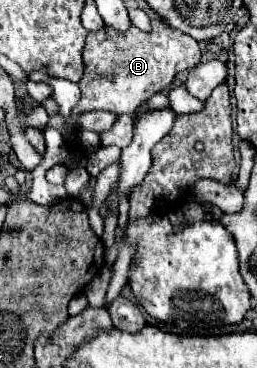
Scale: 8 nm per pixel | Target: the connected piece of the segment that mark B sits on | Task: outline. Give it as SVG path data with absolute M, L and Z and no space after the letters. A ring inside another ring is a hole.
M154 18L152 30L144 32L130 26L126 34L118 34L118 30L104 26L98 32L88 32L84 46L84 76L78 82L82 90L80 102L74 106L70 114L72 134L80 134L78 116L92 110L110 110L114 114L130 114L134 112L146 98L150 98L158 90L170 90L174 78L180 72L186 72L200 64L200 46L194 38L182 34L166 26L164 20Z

